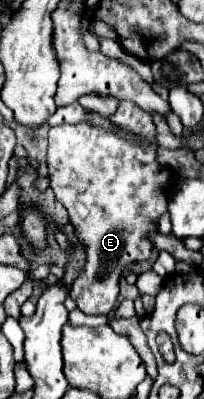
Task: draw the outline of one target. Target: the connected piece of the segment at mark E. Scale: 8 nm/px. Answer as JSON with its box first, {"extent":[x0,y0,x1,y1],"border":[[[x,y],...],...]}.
{"extent":[47,123,173,315],"border":[[[87,123],[49,129],[47,167],[51,189],[69,211],[77,239],[87,251],[85,271],[71,285],[69,297],[85,315],[107,315],[117,301],[121,271],[151,255],[147,233],[155,231],[155,221],[167,211],[165,189],[173,171],[155,161],[153,149],[133,147]]]}

